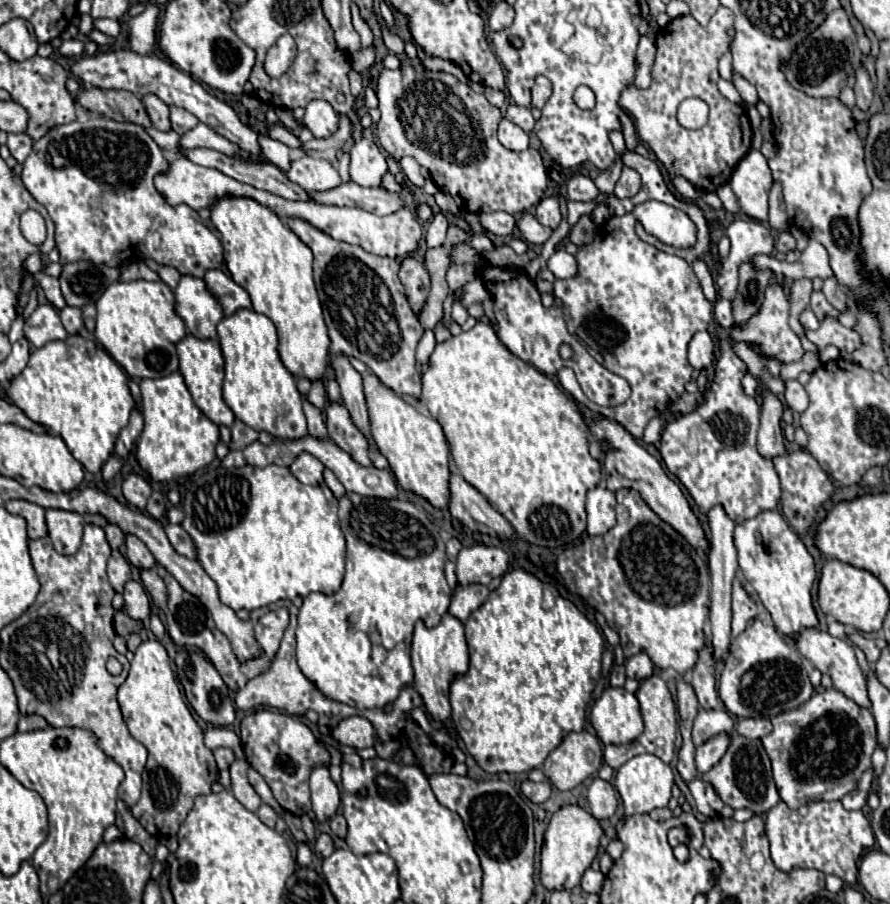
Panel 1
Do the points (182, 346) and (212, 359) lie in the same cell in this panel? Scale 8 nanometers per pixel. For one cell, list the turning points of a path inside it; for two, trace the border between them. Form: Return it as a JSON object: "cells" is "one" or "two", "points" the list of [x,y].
{"cells":"one","points":[[192,362]]}

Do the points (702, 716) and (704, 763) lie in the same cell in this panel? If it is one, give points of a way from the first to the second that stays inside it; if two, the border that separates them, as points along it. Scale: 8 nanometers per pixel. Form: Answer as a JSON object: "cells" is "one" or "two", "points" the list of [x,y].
{"cells":"two","points":[[696,746],[703,745],[703,743],[706,743],[709,739],[712,739],[717,735],[727,734],[730,738]]}

